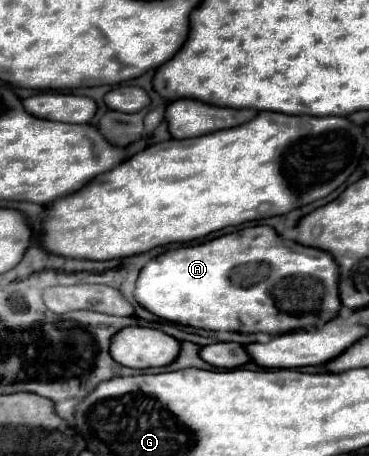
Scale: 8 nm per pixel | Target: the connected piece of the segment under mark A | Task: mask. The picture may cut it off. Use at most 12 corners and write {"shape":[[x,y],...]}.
{"shape":[[249,226],[143,266],[141,308],[267,334],[337,314],[337,264]]}

